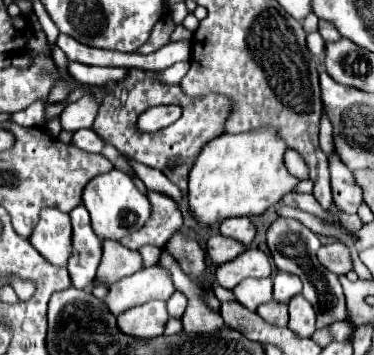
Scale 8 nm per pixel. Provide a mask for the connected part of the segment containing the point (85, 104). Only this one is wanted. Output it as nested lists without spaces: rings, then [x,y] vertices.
[[[84,95],[82,99],[68,103],[60,115],[62,127],[68,131],[78,131],[82,127],[92,127],[94,117],[100,109],[100,103],[94,103],[94,99],[90,99],[90,95]]]

